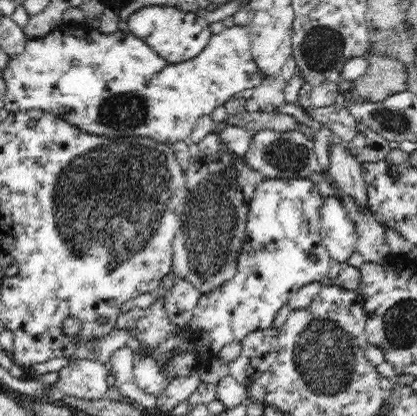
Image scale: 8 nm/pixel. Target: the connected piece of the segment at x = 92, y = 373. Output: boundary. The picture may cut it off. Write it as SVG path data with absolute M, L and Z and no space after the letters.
M71 357L72 362L58 371L59 381L48 399L61 399L72 395L86 400L108 399L112 386L108 371L99 361L89 361Z

